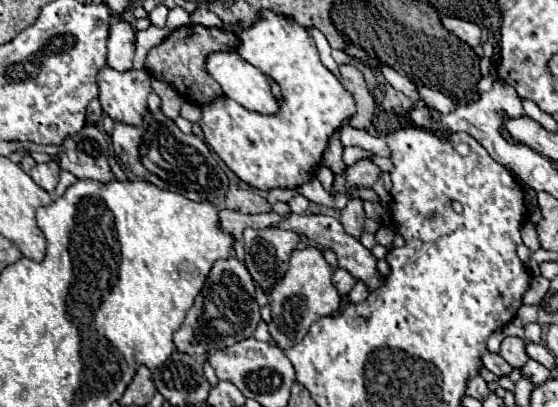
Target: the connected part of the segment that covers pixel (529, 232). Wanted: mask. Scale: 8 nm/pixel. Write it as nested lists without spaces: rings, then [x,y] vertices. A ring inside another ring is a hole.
[[[524,223],[524,227],[522,227],[522,241],[524,241],[524,245],[530,251],[538,251],[540,249],[540,243],[538,243],[538,237],[536,237],[536,229],[534,229],[532,223]]]

